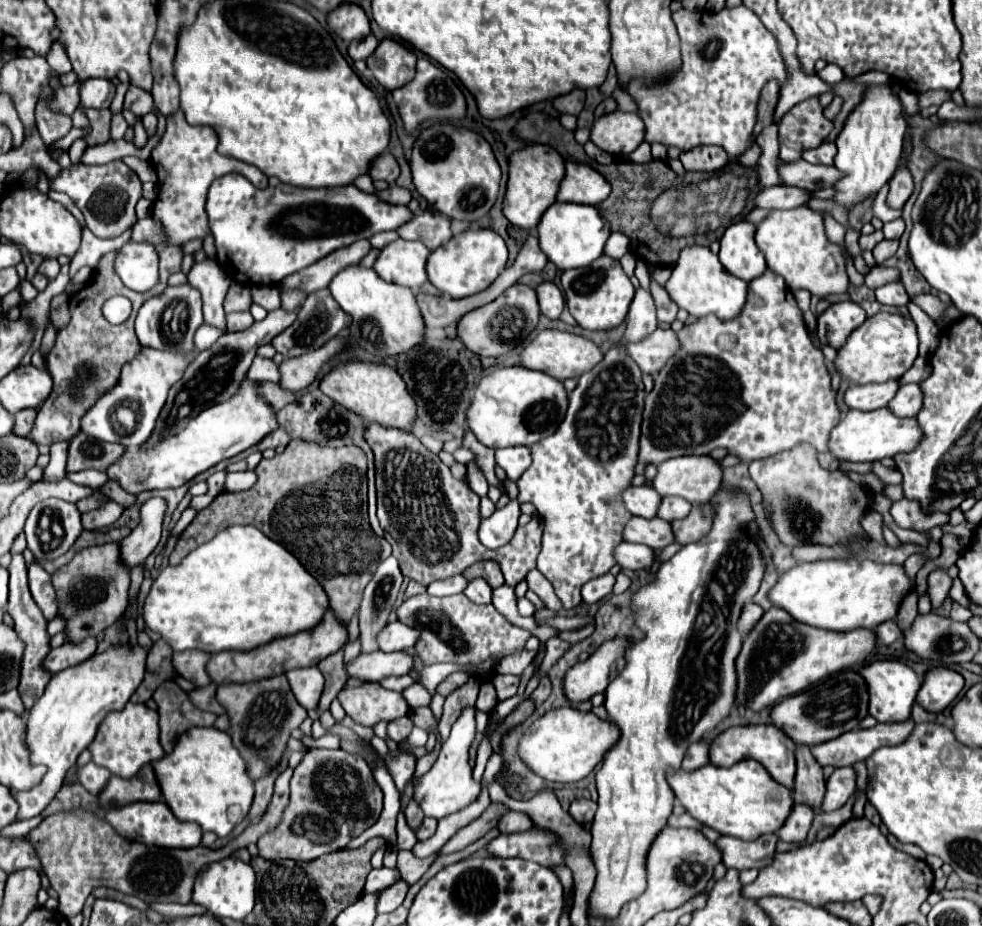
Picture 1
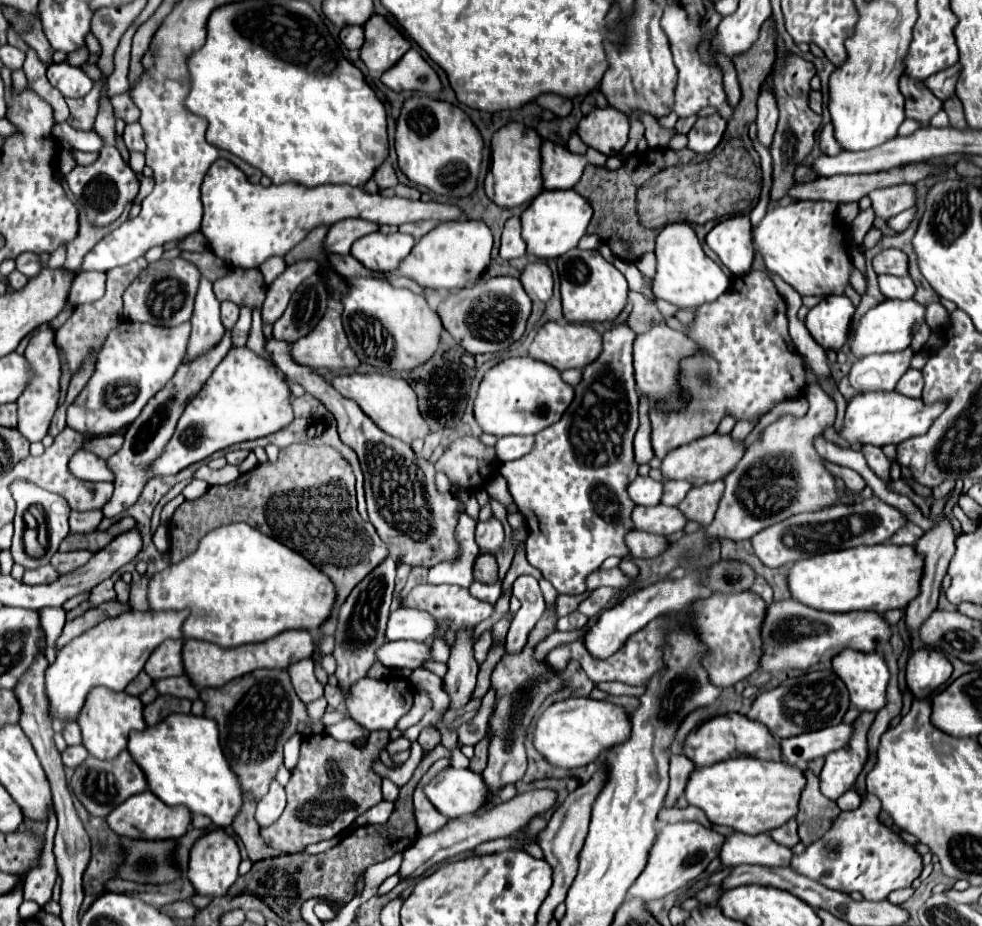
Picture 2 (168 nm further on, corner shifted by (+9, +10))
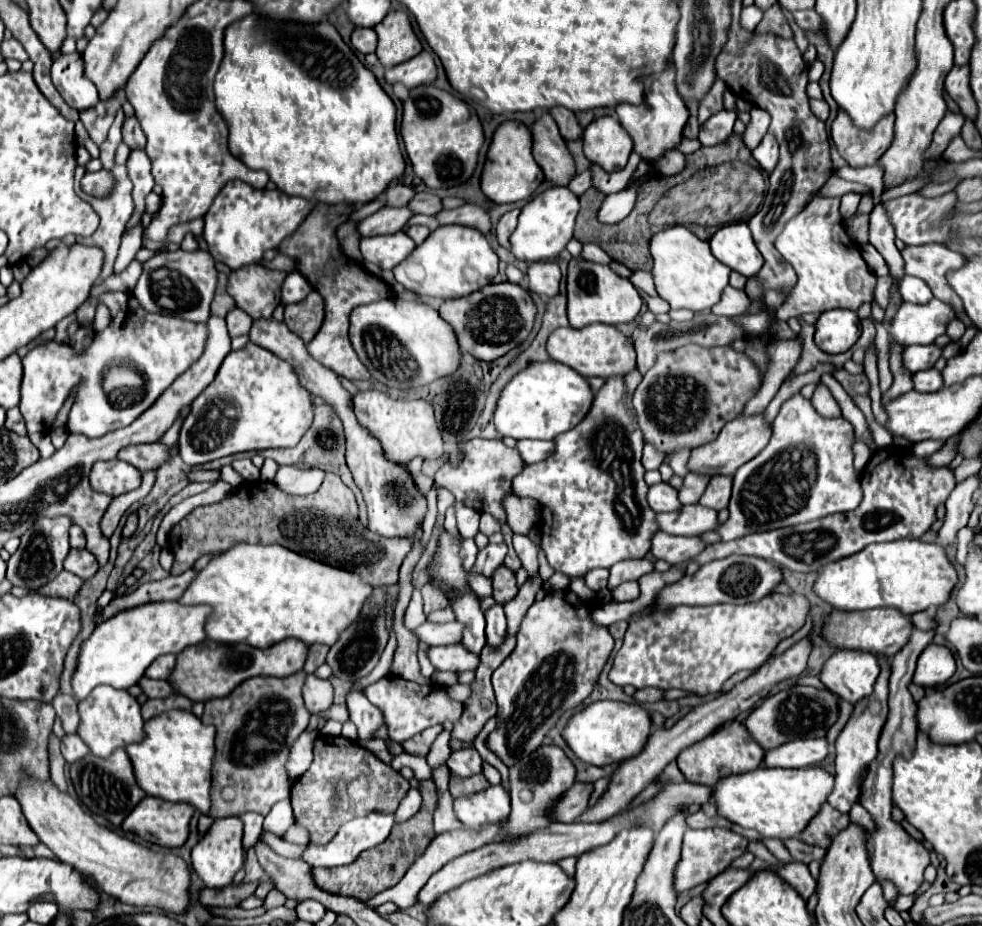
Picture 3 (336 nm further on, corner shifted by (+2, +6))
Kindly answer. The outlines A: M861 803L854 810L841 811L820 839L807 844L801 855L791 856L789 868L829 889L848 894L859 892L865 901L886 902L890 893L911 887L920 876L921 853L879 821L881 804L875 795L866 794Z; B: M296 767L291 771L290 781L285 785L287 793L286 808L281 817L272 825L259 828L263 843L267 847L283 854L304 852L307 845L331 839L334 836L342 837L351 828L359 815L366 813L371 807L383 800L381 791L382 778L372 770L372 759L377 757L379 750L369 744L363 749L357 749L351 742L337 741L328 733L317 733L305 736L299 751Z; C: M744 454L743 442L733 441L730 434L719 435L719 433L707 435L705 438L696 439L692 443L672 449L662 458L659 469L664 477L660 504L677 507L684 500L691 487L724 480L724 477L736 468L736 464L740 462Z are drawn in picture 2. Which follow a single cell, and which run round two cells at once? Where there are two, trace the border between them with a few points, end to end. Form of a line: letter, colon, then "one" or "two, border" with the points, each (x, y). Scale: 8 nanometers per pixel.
A: one
B: one
C: two, border (663, 482), (666, 480), (683, 479), (693, 485)

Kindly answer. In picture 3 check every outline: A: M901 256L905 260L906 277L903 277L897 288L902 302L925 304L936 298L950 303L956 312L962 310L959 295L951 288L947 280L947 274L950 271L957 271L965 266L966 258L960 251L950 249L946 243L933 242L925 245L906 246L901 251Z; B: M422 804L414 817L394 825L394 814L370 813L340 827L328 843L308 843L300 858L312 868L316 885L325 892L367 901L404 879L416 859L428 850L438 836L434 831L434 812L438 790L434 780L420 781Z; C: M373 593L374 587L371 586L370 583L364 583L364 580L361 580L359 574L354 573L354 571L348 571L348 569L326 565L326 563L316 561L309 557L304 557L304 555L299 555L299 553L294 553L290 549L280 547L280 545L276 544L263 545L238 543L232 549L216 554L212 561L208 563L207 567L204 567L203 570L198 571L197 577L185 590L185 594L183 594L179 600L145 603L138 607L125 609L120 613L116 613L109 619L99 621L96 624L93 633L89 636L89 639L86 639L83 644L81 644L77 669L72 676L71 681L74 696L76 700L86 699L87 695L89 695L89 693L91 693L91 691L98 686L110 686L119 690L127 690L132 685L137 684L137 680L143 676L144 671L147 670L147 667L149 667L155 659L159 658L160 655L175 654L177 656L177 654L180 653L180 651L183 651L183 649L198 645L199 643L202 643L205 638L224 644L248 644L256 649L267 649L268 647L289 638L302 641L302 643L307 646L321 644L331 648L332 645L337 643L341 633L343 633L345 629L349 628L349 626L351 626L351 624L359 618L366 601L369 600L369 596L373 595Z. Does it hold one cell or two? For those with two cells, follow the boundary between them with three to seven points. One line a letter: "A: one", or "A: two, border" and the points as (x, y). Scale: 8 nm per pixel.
A: two, border (906, 275), (920, 278), (928, 286), (934, 297)
B: two, border (393, 827), (387, 838), (362, 851), (350, 863), (341, 866), (312, 868)
C: two, border (178, 600), (184, 604), (204, 603), (211, 608), (211, 612), (205, 621), (207, 637)

